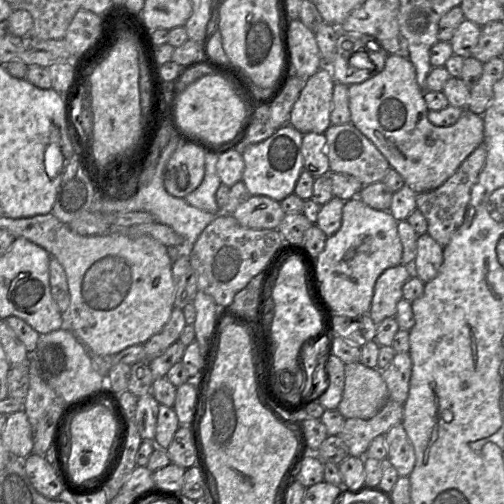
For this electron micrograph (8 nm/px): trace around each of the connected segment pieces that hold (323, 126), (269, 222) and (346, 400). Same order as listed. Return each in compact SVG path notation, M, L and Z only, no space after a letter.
M321 67L310 76L293 105L289 125L302 134L324 134L332 125L330 114L334 85L329 67Z
M251 196L232 214L241 226L252 229L277 229L285 215L280 202L267 196Z
M360 362L347 363L344 373L345 385L337 410L345 419L370 419L390 400L377 368L368 368Z

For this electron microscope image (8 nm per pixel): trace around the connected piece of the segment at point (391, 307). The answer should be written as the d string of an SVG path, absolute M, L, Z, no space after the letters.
M400 264L395 267L386 269L377 279L374 287L374 294L370 306L368 315L373 322L378 325L384 319L395 317L397 311L397 305L400 300L403 299L402 288L404 284L414 276L412 271L412 265Z

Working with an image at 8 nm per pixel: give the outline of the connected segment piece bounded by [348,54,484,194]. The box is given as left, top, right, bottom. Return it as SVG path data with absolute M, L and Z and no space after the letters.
M390 55L384 69L374 77L358 84L348 86L351 123L365 135L387 159L416 194L434 190L449 179L480 145L484 139L484 123L481 115L468 109L457 122L448 127L438 127L428 120L428 108L424 100L424 91L417 82L416 70L408 58Z

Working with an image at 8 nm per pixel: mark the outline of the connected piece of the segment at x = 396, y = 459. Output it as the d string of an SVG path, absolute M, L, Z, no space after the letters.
M402 424L393 426L386 434L387 459L395 467L399 476L411 474L415 466L414 448Z

